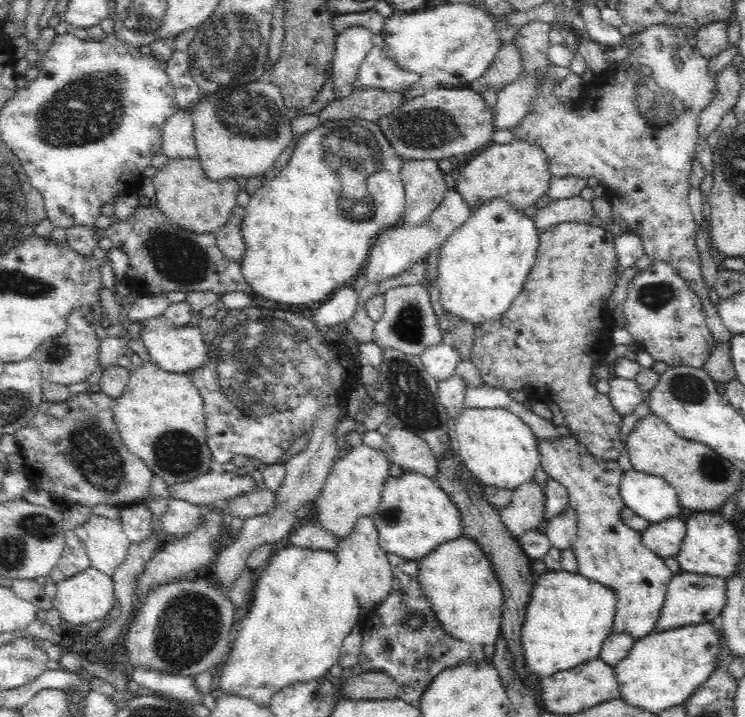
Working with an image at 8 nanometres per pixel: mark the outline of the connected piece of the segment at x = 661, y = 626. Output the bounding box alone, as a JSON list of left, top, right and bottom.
[653,570,726,632]

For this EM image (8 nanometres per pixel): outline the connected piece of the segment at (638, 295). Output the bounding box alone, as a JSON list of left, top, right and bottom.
[624,261,717,368]

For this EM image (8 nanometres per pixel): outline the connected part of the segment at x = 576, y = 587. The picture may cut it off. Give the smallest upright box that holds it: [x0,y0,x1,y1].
[521,569,616,679]

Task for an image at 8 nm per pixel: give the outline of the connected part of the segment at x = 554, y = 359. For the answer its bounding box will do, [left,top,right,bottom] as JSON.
[470,222,625,461]

